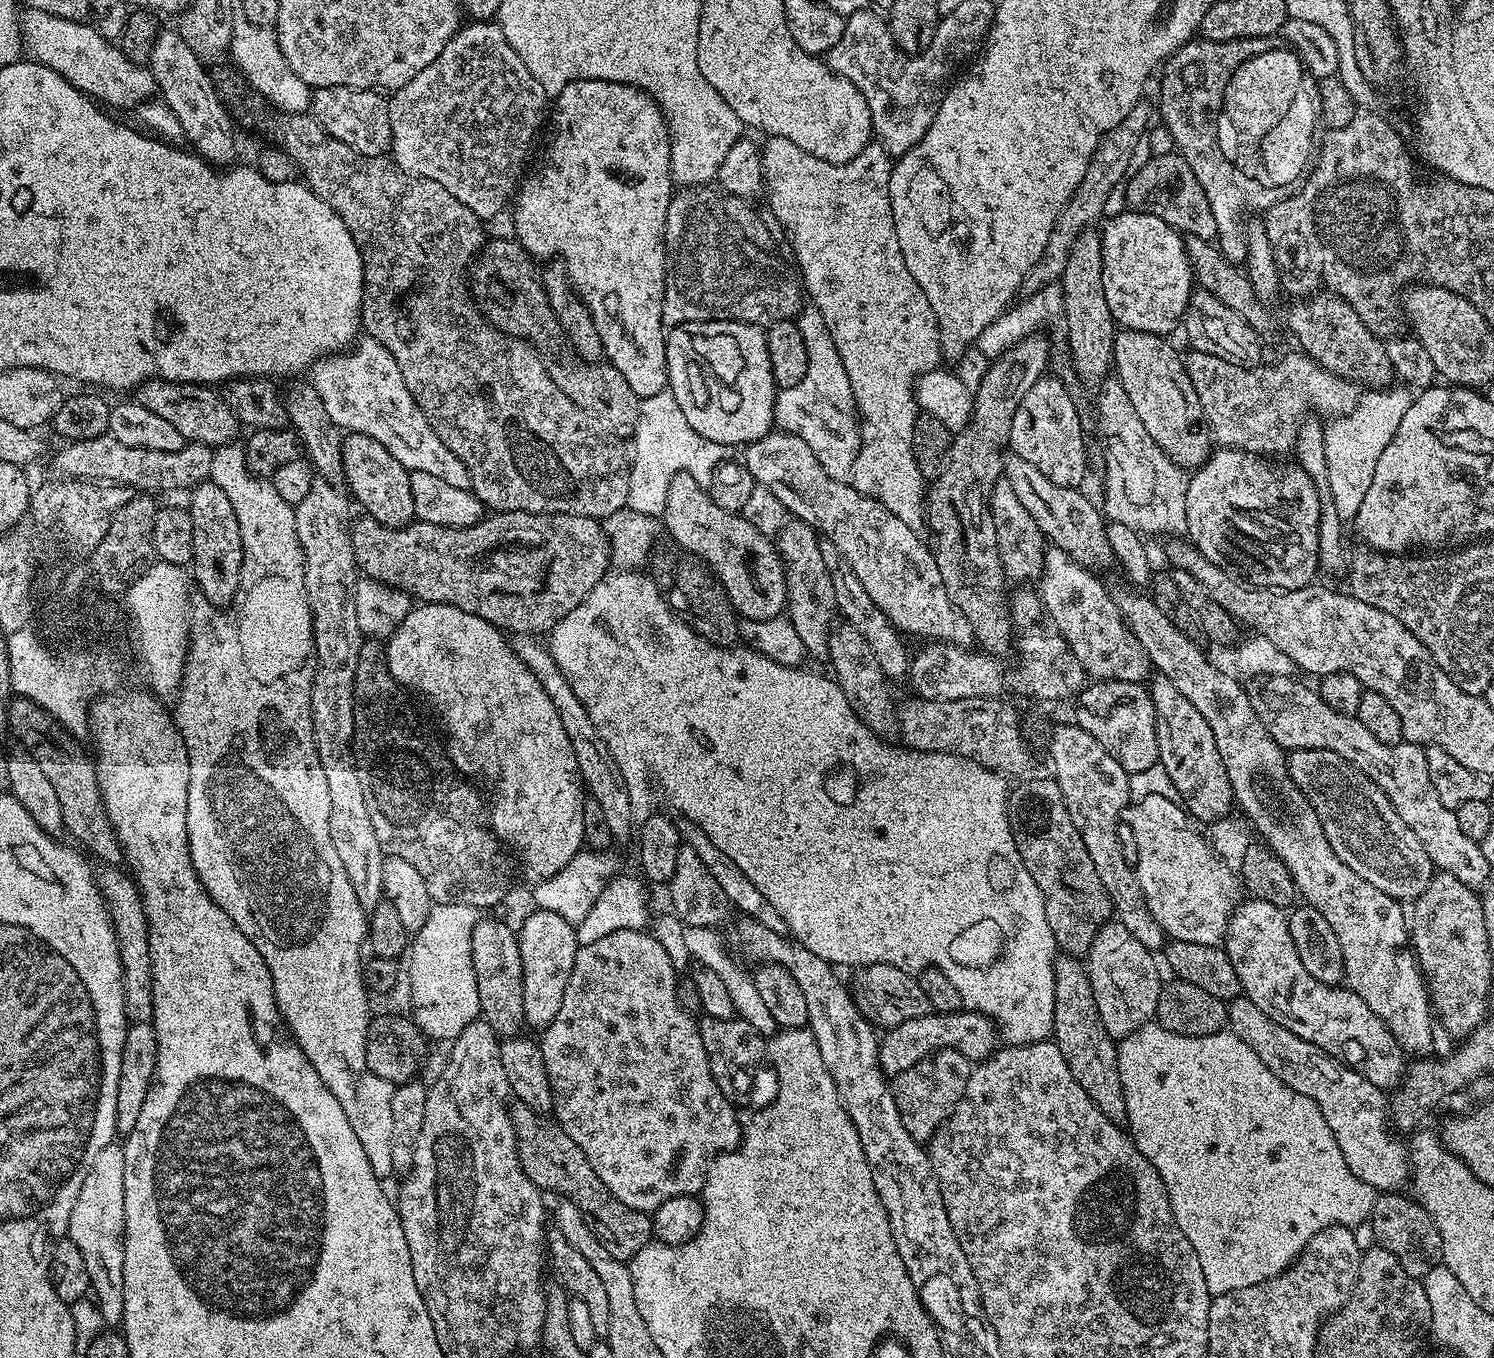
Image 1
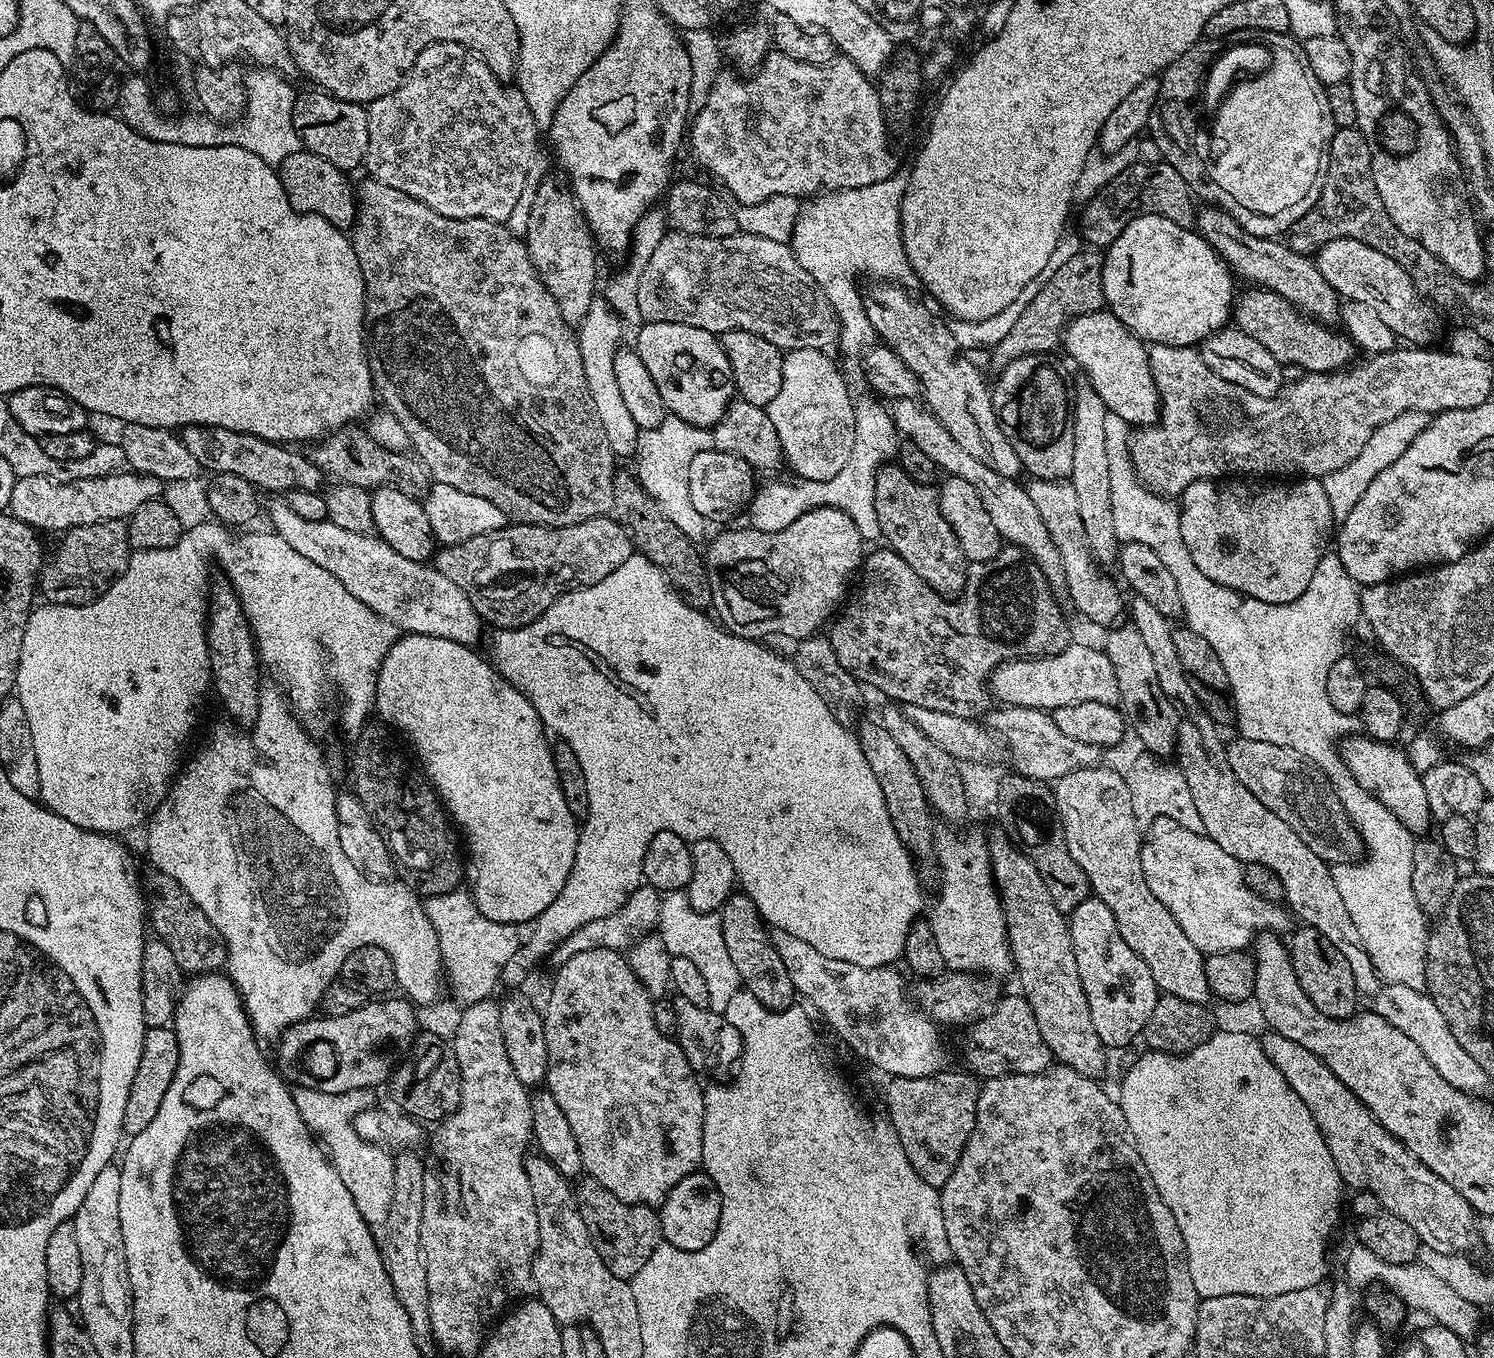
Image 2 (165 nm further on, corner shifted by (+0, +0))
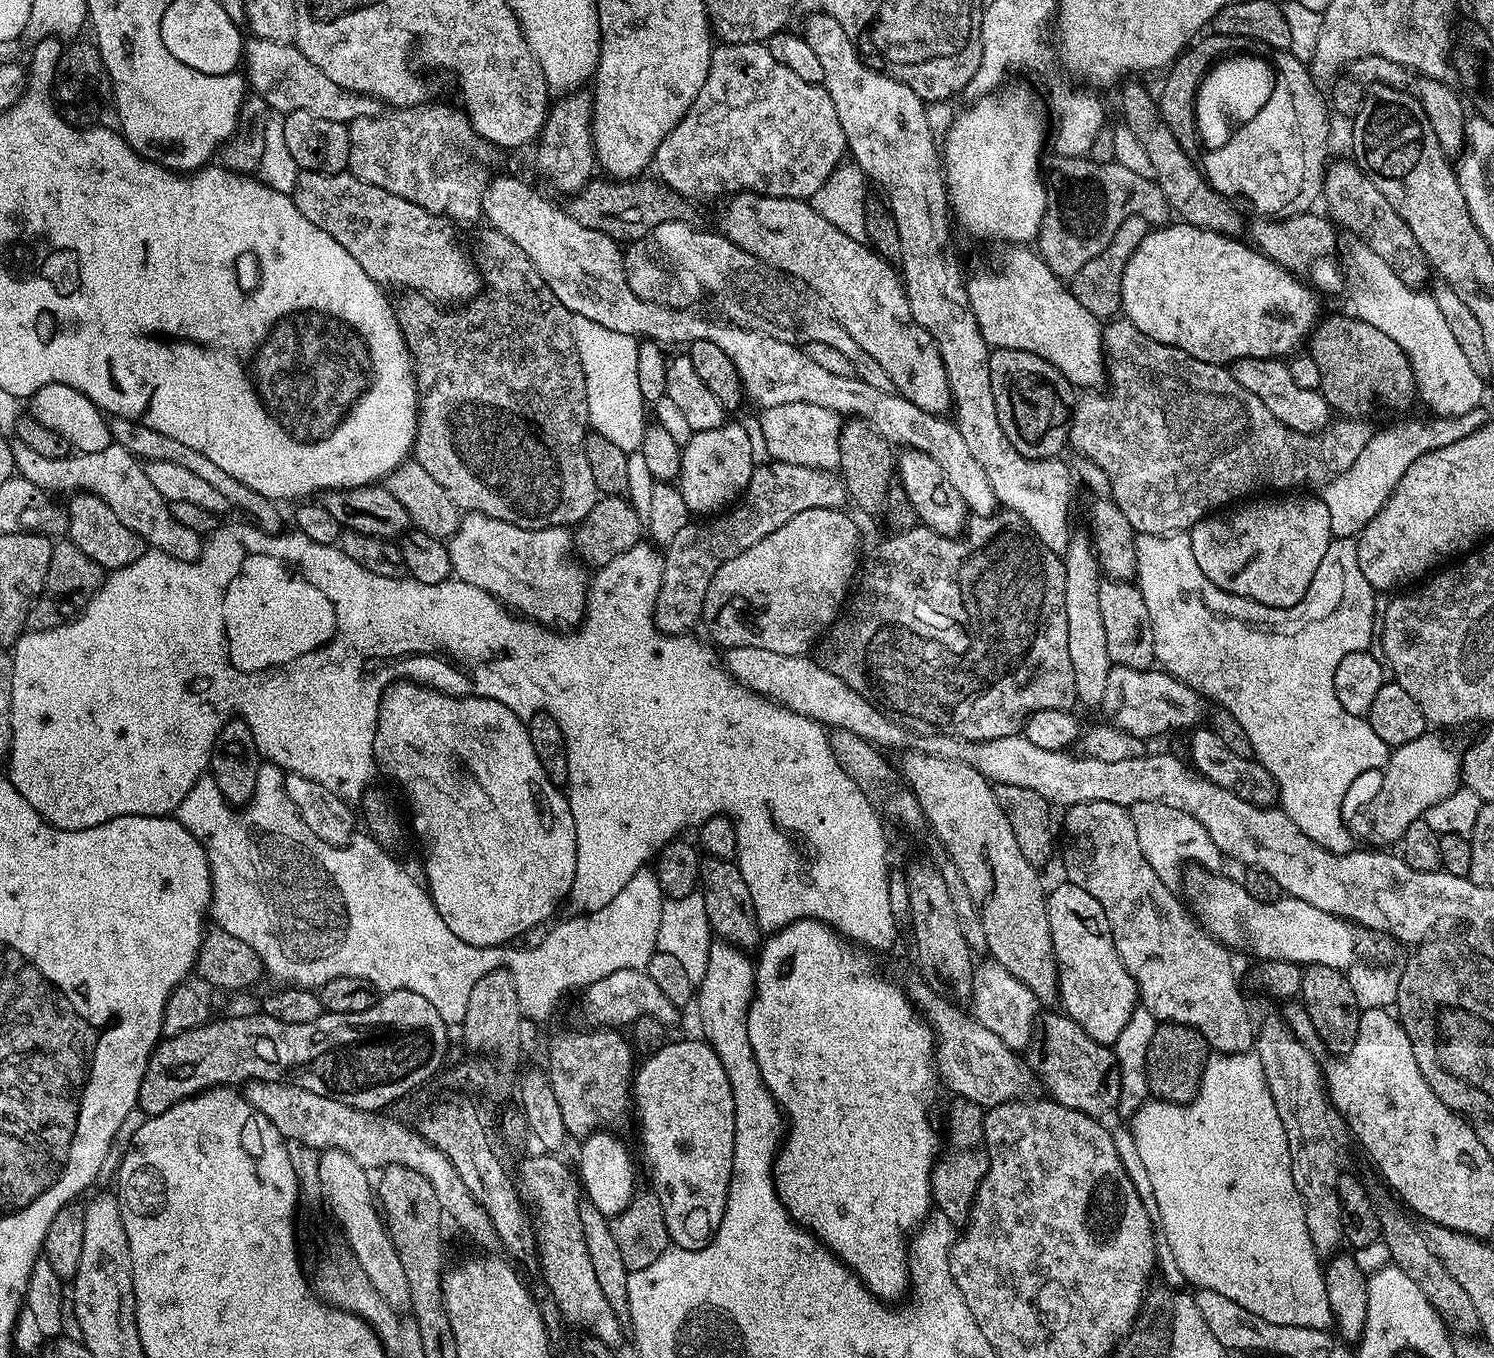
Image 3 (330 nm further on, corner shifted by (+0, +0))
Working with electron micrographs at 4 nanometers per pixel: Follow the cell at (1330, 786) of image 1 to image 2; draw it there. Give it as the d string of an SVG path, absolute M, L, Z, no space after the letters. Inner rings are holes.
M1236 738L1227 745L1228 761L1242 786L1266 806L1266 810L1274 810L1318 858L1328 865L1350 864L1365 855L1364 839L1360 831L1352 825L1342 802L1332 790L1331 784L1321 778L1301 757L1288 748L1274 746L1270 742L1254 742Z

